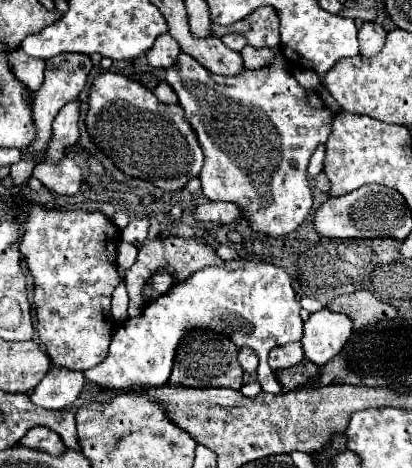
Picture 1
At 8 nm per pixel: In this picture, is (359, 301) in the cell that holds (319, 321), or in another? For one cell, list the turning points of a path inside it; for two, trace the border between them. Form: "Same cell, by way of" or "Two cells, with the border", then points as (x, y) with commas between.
Two cells, with the border (327, 306), (330, 310), (332, 310), (332, 312), (344, 313), (346, 314), (346, 316), (349, 316), (353, 320), (353, 327), (355, 328), (355, 330)

